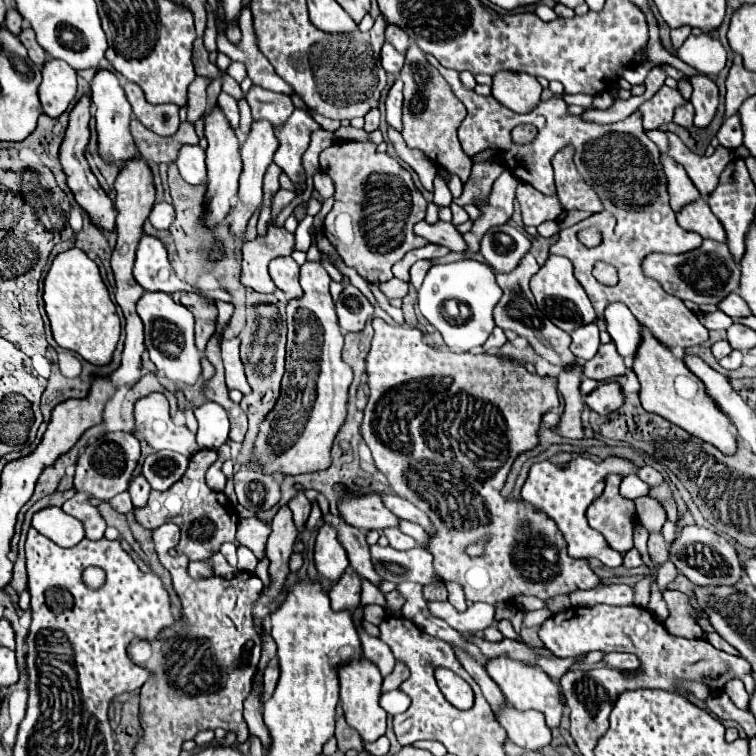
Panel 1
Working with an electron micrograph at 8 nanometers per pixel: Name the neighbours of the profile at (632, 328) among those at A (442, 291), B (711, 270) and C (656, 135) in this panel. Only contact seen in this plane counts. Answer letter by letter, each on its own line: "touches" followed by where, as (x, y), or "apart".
A: apart
B: apart
C: apart

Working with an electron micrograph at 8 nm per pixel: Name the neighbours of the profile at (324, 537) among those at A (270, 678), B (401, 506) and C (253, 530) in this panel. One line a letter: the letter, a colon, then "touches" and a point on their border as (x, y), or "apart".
A: apart
B: apart
C: apart

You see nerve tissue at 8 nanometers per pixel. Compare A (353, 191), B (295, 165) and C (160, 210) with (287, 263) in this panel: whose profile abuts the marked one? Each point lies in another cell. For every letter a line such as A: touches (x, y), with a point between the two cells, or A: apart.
A: apart
B: apart
C: apart

